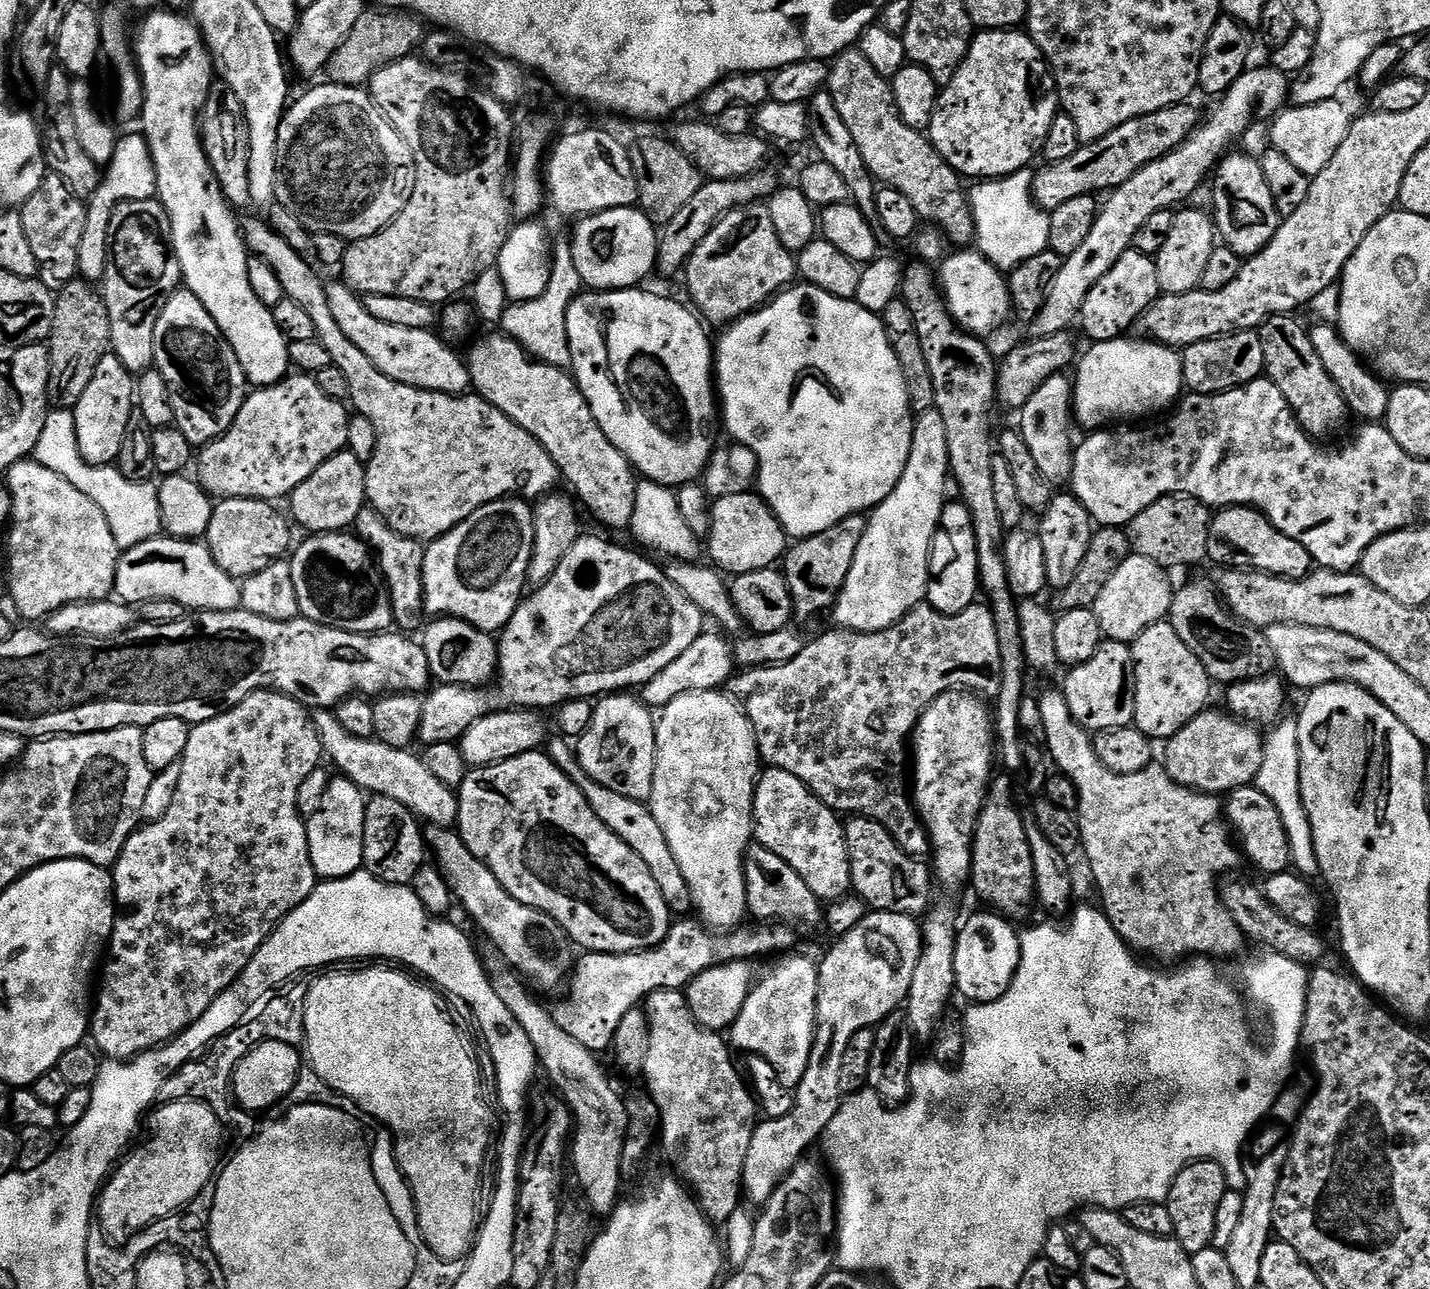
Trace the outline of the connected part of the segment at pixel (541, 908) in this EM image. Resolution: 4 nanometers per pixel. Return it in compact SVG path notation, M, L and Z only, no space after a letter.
M547 751L518 754L484 768L472 768L458 789L458 799L458 835L470 854L481 860L518 902L554 918L573 945L581 944L588 952L645 952L664 941L674 916L666 898L662 898L662 890L658 890L658 882L654 882L654 874L590 810L584 791L552 761Z

